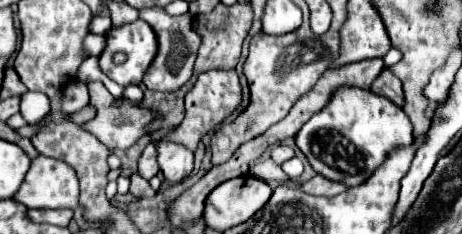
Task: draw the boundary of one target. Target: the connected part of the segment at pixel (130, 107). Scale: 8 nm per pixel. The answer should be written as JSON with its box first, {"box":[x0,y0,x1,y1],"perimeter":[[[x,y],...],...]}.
{"box":[83,81,153,149],"perimeter":[[[101,81],[87,83],[91,105],[97,107],[95,119],[83,123],[83,127],[103,141],[109,149],[127,149],[145,133],[145,125],[153,119],[153,113],[139,109],[131,101],[123,101],[119,109],[113,107],[111,93]]]}

